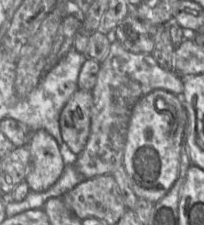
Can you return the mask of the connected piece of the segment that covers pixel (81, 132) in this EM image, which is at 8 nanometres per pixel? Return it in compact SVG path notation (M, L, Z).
M79 89L71 96L60 114L62 138L77 155L84 150L90 135L92 104L92 91Z

